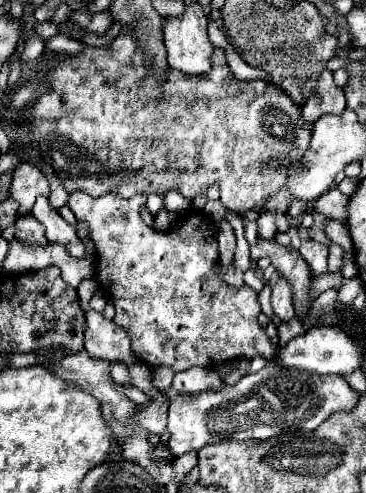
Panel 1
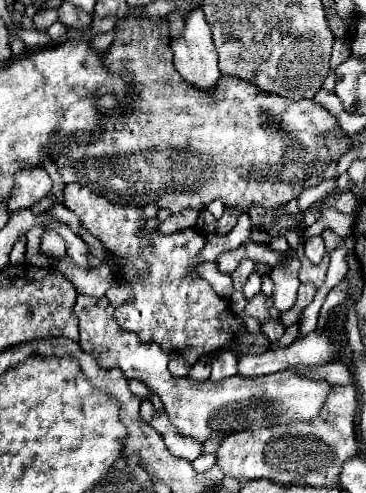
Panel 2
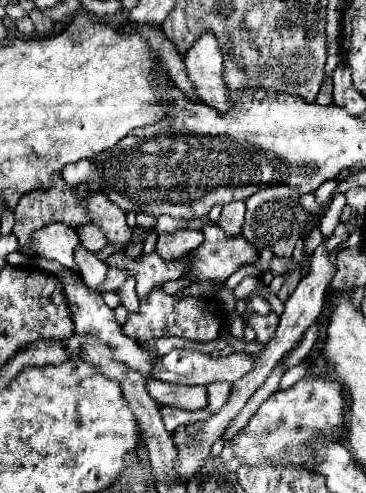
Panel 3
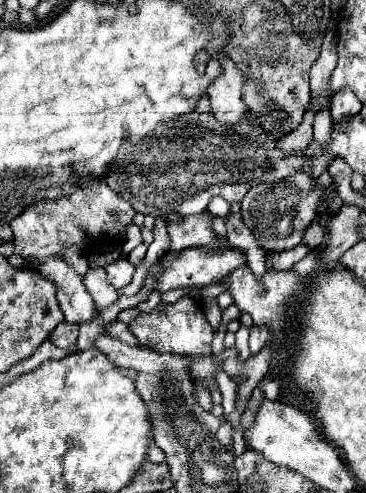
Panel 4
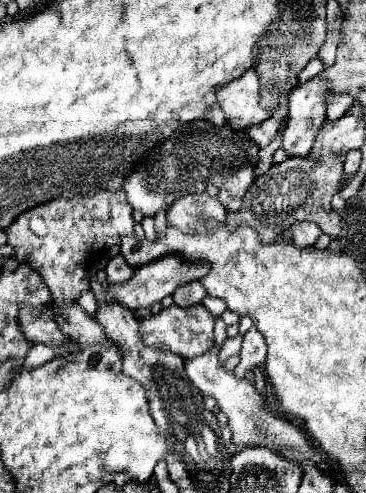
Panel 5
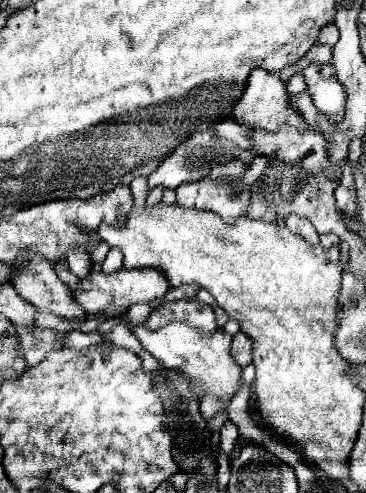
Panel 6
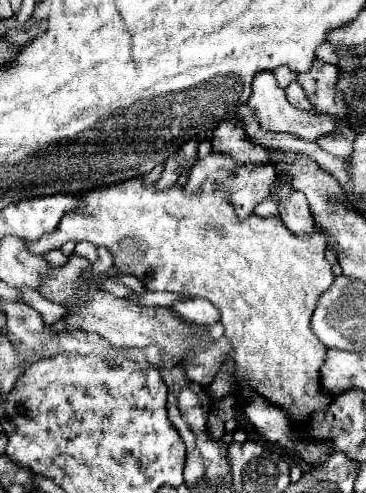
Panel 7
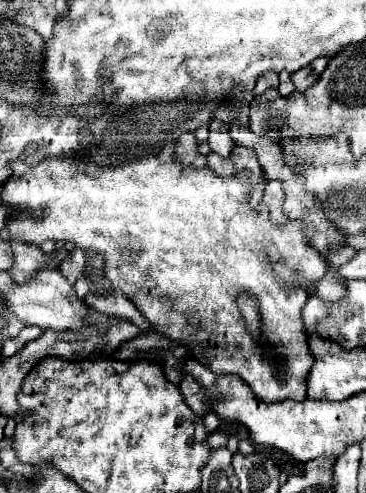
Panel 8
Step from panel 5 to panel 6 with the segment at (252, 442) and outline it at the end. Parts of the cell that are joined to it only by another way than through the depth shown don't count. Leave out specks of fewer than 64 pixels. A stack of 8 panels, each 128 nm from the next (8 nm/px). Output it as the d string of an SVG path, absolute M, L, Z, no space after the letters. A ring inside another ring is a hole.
M142 322L142 324L130 324L130 330L158 362L162 362L166 368L180 368L188 372L204 388L206 394L218 396L220 402L228 406L228 402L236 394L236 384L240 380L240 366L232 360L228 352L228 344L232 342L230 334L218 328L208 336L202 330L192 328L188 322L170 322L160 330L150 330L146 322Z

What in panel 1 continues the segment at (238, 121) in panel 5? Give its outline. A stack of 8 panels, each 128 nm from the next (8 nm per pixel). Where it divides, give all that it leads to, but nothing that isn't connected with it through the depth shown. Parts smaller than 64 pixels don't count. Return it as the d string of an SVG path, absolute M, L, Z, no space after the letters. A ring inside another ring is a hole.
M192 2L186 6L186 12L180 18L166 18L164 24L164 44L168 50L168 64L188 76L202 76L212 70L212 54L214 46L208 40L206 30L208 18L198 2Z

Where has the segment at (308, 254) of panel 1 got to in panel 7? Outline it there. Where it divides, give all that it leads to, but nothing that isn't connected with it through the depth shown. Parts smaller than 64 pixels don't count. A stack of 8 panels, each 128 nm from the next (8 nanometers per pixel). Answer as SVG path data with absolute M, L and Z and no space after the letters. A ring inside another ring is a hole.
M292 192L288 198L278 200L278 212L280 220L292 234L308 236L308 232L314 232L314 220L302 192Z

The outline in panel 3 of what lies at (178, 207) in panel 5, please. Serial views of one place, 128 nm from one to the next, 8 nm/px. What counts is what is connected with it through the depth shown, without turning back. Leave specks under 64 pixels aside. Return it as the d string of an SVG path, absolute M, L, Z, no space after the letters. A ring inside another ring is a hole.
M178 230L174 234L160 234L156 242L156 252L164 260L176 260L192 248L198 248L202 242L204 236L200 230Z

